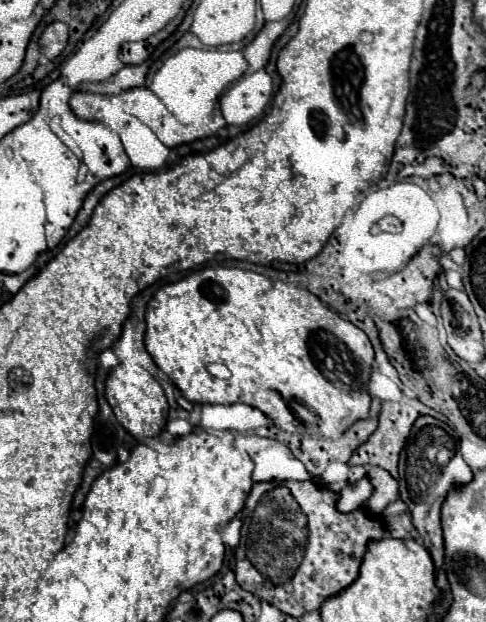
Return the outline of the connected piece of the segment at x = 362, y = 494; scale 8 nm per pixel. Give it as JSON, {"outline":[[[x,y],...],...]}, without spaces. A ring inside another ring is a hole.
{"outline":[[[361,478],[359,482],[355,484],[347,484],[341,492],[339,492],[339,498],[337,498],[337,510],[339,512],[353,512],[357,508],[361,508],[367,498],[371,496],[373,488],[371,488],[371,482],[369,478]]]}

